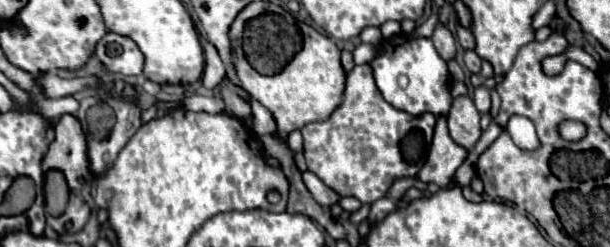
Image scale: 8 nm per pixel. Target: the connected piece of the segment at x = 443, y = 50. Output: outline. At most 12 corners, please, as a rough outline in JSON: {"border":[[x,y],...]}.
{"border":[[438,21],[432,41],[444,61],[456,55],[454,37]]}

